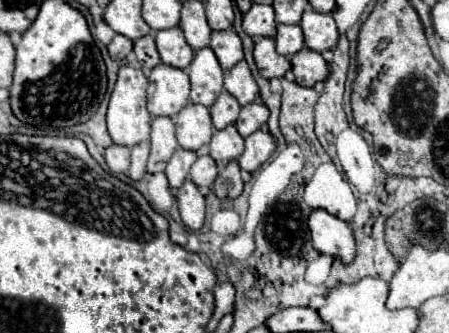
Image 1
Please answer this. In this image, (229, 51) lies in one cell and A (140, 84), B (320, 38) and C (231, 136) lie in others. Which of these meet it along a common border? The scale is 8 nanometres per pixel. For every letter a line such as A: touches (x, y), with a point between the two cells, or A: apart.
A: apart
B: apart
C: apart

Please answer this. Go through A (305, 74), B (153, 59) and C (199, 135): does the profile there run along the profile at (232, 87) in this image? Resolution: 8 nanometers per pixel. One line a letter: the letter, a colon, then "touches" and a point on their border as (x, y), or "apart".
A: apart
B: apart
C: apart

